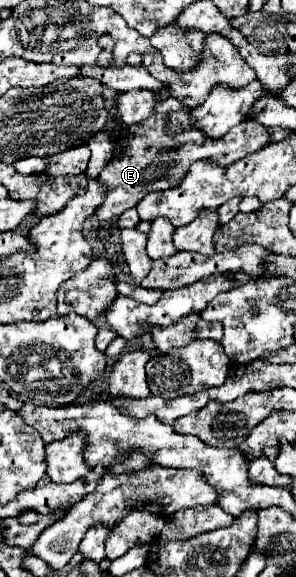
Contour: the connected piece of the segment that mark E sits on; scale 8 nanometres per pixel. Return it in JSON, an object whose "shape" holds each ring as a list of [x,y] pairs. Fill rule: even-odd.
{"shape":[[[168,97],[166,101],[162,101],[162,109],[158,107],[140,125],[130,125],[126,137],[120,141],[116,155],[102,169],[100,181],[108,185],[108,193],[104,203],[96,209],[96,215],[100,221],[118,219],[126,209],[134,207],[150,191],[164,191],[164,189],[176,187],[188,173],[190,165],[200,159],[212,159],[220,165],[230,165],[270,143],[270,135],[266,133],[266,127],[258,125],[258,121],[246,119],[234,129],[230,129],[224,137],[212,139],[212,137],[206,137],[206,133],[202,133],[200,129],[190,129],[190,109],[182,105],[180,101],[174,101],[174,97]],[[162,109],[166,109],[166,115],[162,115]],[[166,129],[168,131],[174,129],[174,133],[168,135]],[[144,149],[162,149],[162,151],[144,151]]]}

